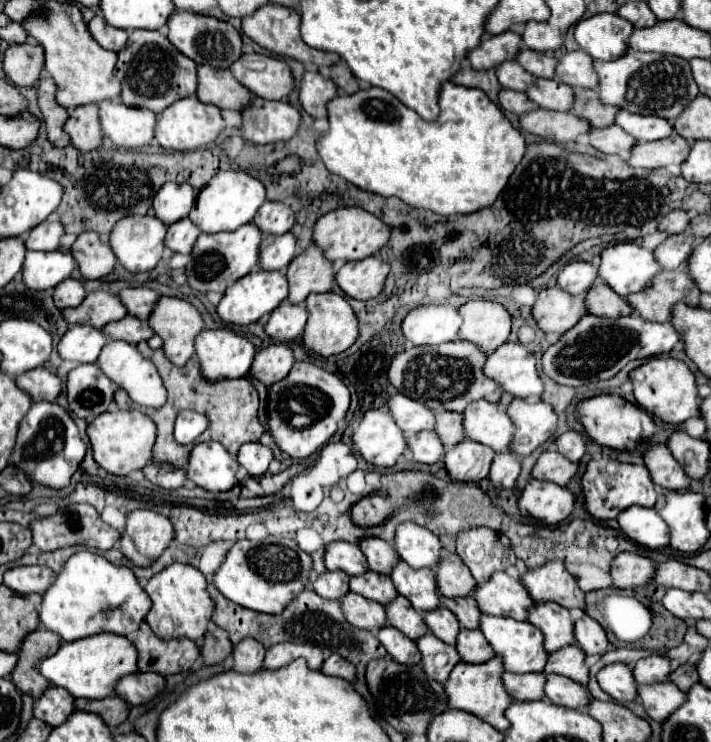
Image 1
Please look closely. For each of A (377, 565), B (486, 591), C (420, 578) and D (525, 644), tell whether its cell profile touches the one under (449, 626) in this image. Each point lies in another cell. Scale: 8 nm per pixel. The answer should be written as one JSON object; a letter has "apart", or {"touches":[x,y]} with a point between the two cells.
{"A":"apart","B":"apart","C":{"touches":[432,610]},"D":"apart"}

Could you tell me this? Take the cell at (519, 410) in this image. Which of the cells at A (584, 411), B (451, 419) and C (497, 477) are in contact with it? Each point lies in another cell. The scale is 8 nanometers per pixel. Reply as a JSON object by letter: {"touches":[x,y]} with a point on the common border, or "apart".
{"A":"apart","B":"apart","C":{"touches":[514,453]}}

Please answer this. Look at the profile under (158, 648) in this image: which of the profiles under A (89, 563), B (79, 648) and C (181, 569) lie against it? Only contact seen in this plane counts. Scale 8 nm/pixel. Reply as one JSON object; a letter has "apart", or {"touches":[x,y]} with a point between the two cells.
{"A":{"touches":[138,629]},"B":{"touches":[137,654]},"C":{"touches":[168,639]}}

